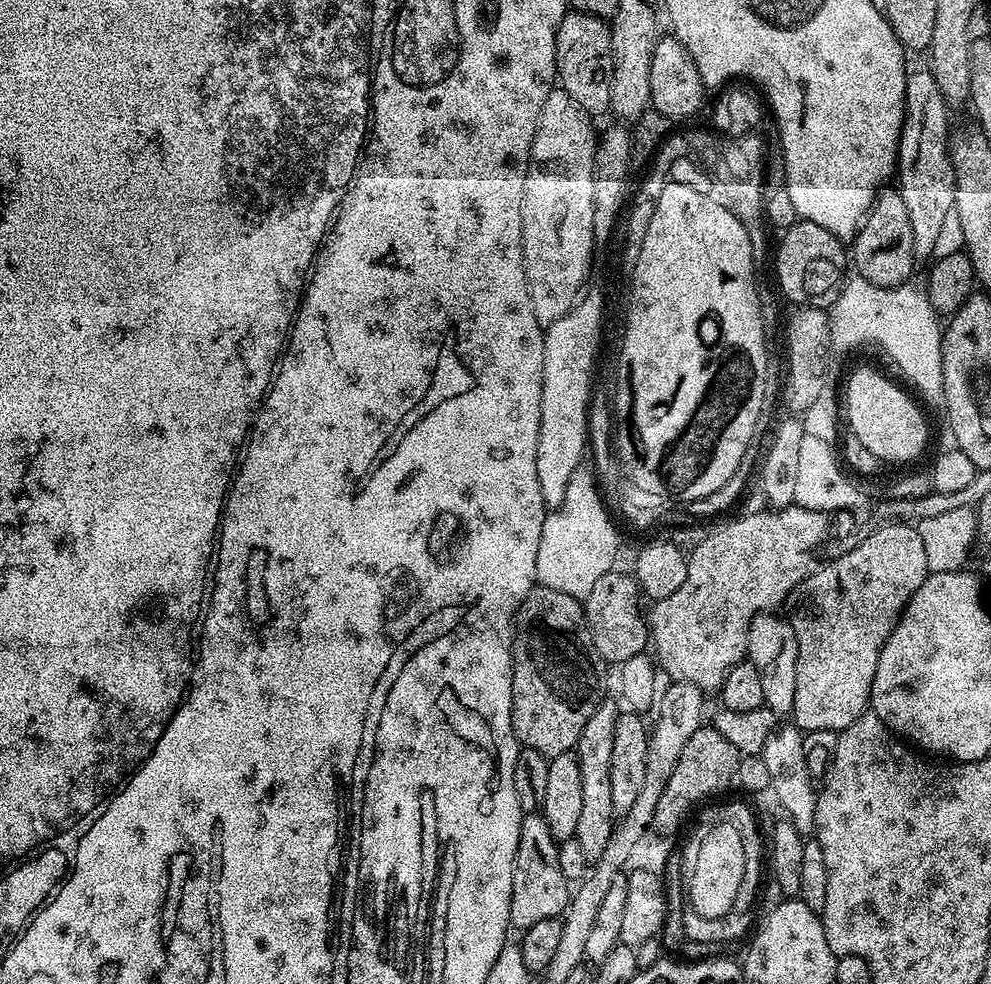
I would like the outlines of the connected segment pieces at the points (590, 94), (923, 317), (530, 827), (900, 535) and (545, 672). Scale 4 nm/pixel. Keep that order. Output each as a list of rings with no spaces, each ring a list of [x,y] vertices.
[[[565,11],[562,22],[556,28],[556,75],[559,87],[563,88],[582,110],[589,114],[609,111],[610,82],[612,81],[612,30],[601,17],[585,12]]]
[[[852,278],[840,290],[840,296],[828,312],[828,325],[833,345],[840,348],[860,348],[863,344],[880,344],[880,348],[900,367],[900,372],[928,400],[944,399],[944,338],[941,317],[932,309],[923,287],[901,286],[883,288],[859,278]]]
[[[528,814],[521,819],[508,919],[513,929],[523,930],[546,918],[563,917],[566,912],[570,899],[570,882],[562,874],[562,866],[558,866],[559,849],[559,843],[554,834],[550,834],[550,826],[543,815]]]
[[[885,522],[868,535],[865,540],[858,542],[854,550],[842,554],[838,558],[828,561],[803,585],[804,609],[800,612],[800,617],[794,620],[796,637],[798,638],[798,690],[794,690],[794,706],[790,713],[791,723],[799,728],[801,732],[813,732],[814,730],[830,730],[834,733],[841,733],[866,711],[869,711],[872,699],[872,687],[874,686],[874,672],[878,670],[878,660],[882,654],[882,648],[890,638],[896,623],[899,622],[904,608],[908,605],[908,599],[922,586],[922,582],[929,576],[927,568],[925,547],[922,538],[919,537],[919,530],[908,522]]]
[[[533,588],[520,604],[512,638],[512,725],[521,745],[549,758],[572,752],[586,722],[590,722],[590,714],[605,703],[607,671],[592,641],[588,621],[584,619],[583,603],[570,598],[570,594],[562,594],[562,590]]]

